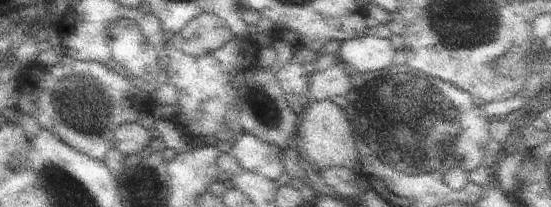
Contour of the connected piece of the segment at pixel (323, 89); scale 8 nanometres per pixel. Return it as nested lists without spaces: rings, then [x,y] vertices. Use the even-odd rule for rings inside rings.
[[[341,61],[326,70],[318,68],[309,75],[308,97],[314,101],[345,97],[352,90],[352,79],[352,72]]]

